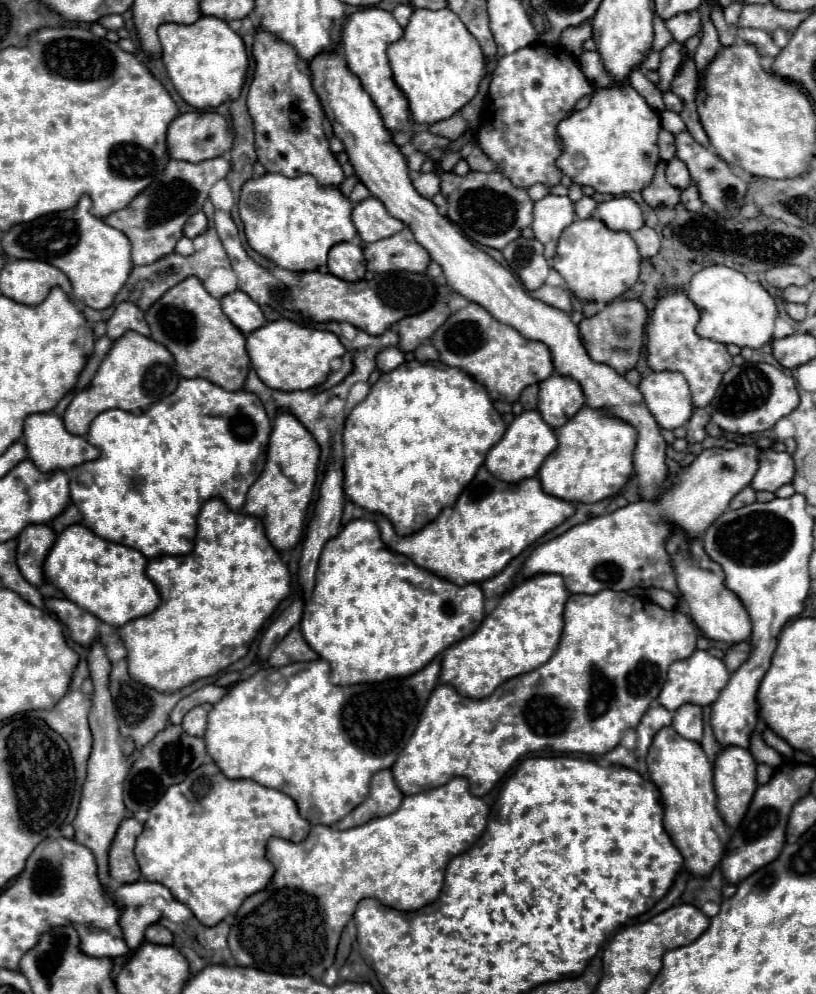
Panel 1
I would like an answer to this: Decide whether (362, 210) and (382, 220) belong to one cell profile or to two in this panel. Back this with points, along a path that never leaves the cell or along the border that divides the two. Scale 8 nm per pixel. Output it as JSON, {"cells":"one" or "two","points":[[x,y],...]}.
{"cells":"one","points":[[370,207],[380,213]]}

